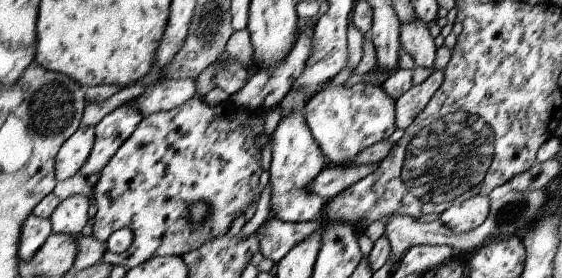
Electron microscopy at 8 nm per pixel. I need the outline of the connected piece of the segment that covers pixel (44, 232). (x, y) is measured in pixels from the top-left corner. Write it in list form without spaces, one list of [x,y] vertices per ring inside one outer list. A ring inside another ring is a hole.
[[[30,215],[25,221],[24,229],[22,229],[18,257],[22,260],[30,260],[50,235],[53,235],[53,227],[49,219]]]

